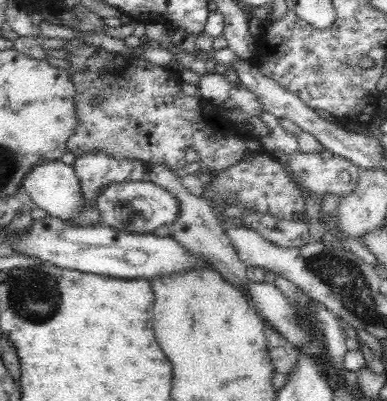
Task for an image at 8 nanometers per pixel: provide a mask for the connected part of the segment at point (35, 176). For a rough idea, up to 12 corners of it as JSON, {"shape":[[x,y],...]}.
{"shape":[[41,161],[20,186],[36,207],[71,220],[85,204],[74,165]]}

